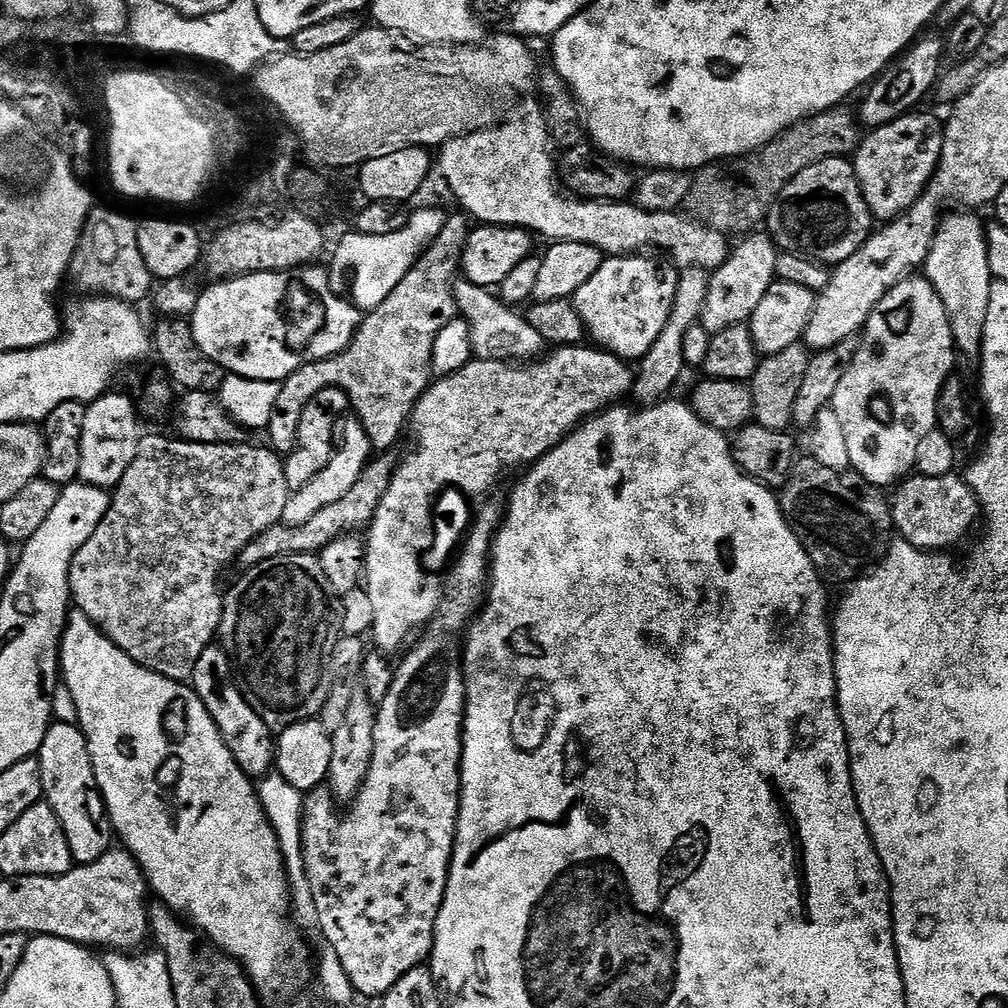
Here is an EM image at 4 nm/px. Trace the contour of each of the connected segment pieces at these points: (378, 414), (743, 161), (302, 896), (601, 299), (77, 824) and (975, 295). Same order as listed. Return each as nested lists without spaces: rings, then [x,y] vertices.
[[[449,215],[445,219],[442,230],[438,230],[438,238],[434,238],[432,247],[425,250],[423,256],[417,260],[415,266],[390,290],[390,298],[382,302],[382,306],[371,309],[361,319],[360,328],[354,334],[350,346],[346,351],[336,356],[326,356],[322,360],[310,360],[300,365],[299,370],[287,376],[281,383],[281,393],[274,405],[274,412],[270,416],[270,422],[266,429],[267,443],[273,452],[287,454],[296,447],[296,431],[298,421],[302,418],[302,410],[314,394],[323,388],[341,388],[347,394],[351,411],[356,411],[368,440],[376,450],[392,450],[400,431],[405,431],[409,423],[412,410],[420,400],[420,395],[428,389],[432,376],[432,351],[434,350],[434,338],[438,338],[438,330],[446,326],[450,321],[457,319],[458,309],[456,299],[452,293],[452,285],[461,271],[460,256],[468,241],[470,220],[467,215]]]
[[[848,106],[827,108],[817,116],[807,116],[805,120],[798,121],[793,128],[786,129],[781,136],[774,137],[769,144],[762,146],[757,151],[748,152],[739,158],[707,164],[705,168],[699,169],[692,176],[690,194],[684,202],[684,208],[687,215],[719,232],[725,234],[751,233],[767,221],[768,212],[774,206],[778,194],[793,178],[802,174],[802,170],[806,170],[806,166],[814,166],[814,162],[822,162],[831,156],[851,157],[859,148],[861,139],[862,128],[858,123],[857,113],[853,109],[851,112]]]
[[[269,774],[259,781],[258,795],[264,813],[272,823],[272,829],[276,831],[276,837],[280,843],[280,849],[284,855],[284,866],[288,869],[288,882],[290,885],[290,900],[294,905],[294,916],[301,925],[317,923],[314,894],[310,888],[302,844],[302,824],[304,822],[304,796],[297,788],[290,786],[286,778],[278,774]]]
[[[648,254],[608,256],[600,269],[575,294],[574,303],[584,331],[606,352],[639,362],[657,341],[670,318],[676,297],[677,273],[663,268]]]
[[[49,724],[46,738],[42,738],[38,759],[42,770],[44,800],[54,810],[66,834],[73,861],[77,865],[98,862],[105,854],[113,851],[114,829],[96,781],[94,762],[90,758],[84,731],[75,724]]]
[[[956,210],[953,216],[945,215],[937,223],[936,237],[928,251],[928,257],[922,265],[923,275],[932,284],[941,302],[944,303],[946,314],[950,318],[950,330],[956,343],[955,351],[961,357],[979,357],[980,347],[984,341],[984,327],[986,326],[986,310],[990,310],[990,290],[994,277],[988,265],[988,237],[986,235],[985,221],[980,221],[979,215],[968,210]]]

